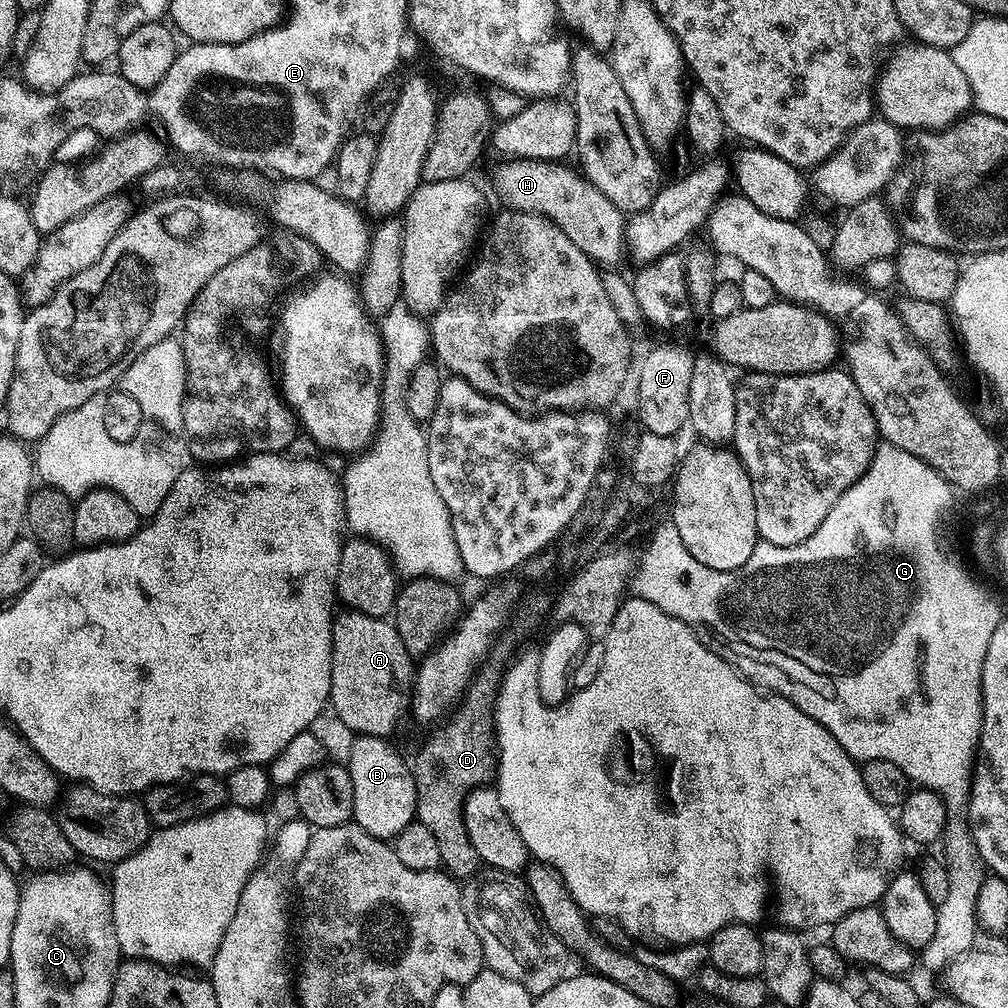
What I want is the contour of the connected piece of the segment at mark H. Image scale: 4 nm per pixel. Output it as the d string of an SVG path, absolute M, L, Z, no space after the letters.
M508 158L496 168L496 173L492 176L492 184L496 187L496 192L500 195L501 205L507 206L513 212L533 212L539 216L550 218L586 254L593 262L600 266L616 266L620 260L620 255L625 255L624 247L624 226L626 223L625 213L620 211L598 186L594 186L575 167L567 168L567 163L558 160L522 160L519 158Z

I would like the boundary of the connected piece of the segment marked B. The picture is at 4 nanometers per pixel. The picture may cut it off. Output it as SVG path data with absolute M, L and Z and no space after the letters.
M357 735L348 752L346 767L354 782L352 820L374 838L391 841L416 820L416 783L409 761L404 761L383 736Z

